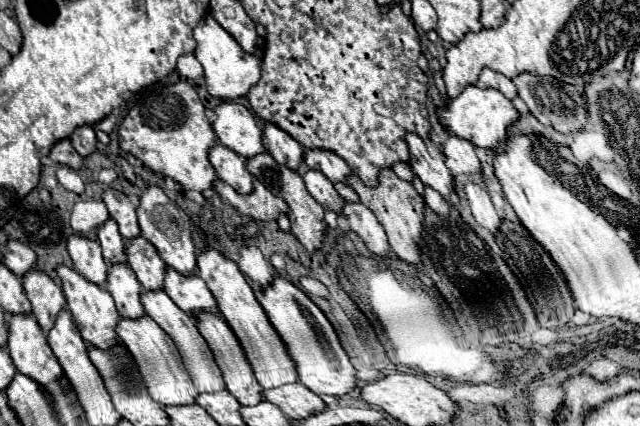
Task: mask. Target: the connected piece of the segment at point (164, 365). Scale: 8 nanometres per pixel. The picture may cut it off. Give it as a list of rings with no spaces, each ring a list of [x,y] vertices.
[[[143,316],[139,320],[121,320],[117,326],[117,334],[119,334],[123,346],[129,350],[129,354],[137,362],[143,384],[155,402],[159,402],[163,406],[195,404],[195,398],[199,392],[193,386],[191,376],[187,374],[187,370],[181,362],[181,354],[177,352],[173,340],[161,330],[161,326],[153,318]]]

